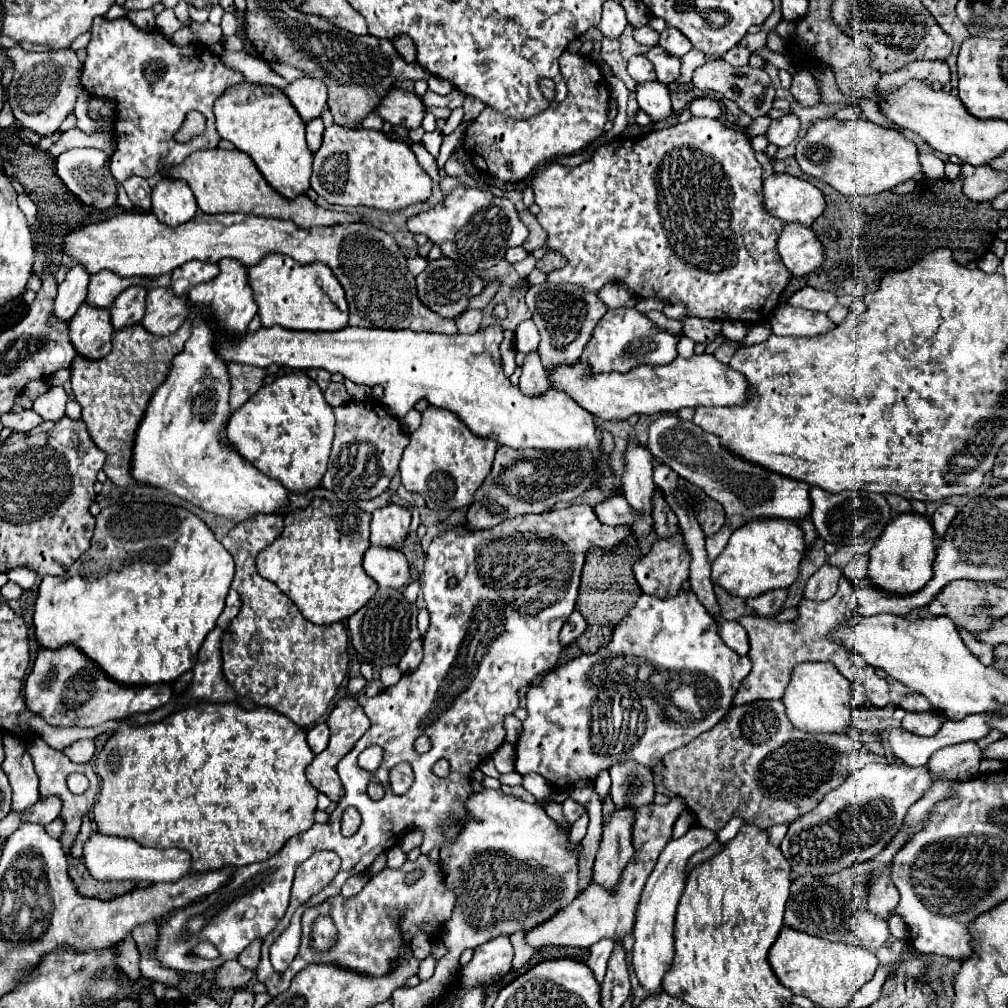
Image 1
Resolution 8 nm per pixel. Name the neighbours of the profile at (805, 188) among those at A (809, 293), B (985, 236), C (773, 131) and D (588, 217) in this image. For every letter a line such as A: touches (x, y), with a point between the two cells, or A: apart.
A: apart
B: touches (823, 209)
C: apart
D: touches (765, 208)

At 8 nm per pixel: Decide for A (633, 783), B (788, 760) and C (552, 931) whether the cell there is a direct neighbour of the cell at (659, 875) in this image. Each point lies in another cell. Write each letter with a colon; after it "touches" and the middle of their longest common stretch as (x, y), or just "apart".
A: apart
B: touches (706, 828)
C: touches (645, 883)

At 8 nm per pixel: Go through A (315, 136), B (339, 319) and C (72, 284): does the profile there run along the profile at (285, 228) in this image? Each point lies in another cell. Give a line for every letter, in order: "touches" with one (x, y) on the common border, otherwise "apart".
A: apart
B: touches (310, 264)
C: touches (85, 268)

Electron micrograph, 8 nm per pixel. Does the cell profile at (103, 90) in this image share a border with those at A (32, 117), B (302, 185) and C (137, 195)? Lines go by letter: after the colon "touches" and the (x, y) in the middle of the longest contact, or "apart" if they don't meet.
A: touches (80, 77)
B: touches (214, 104)
C: touches (134, 175)

